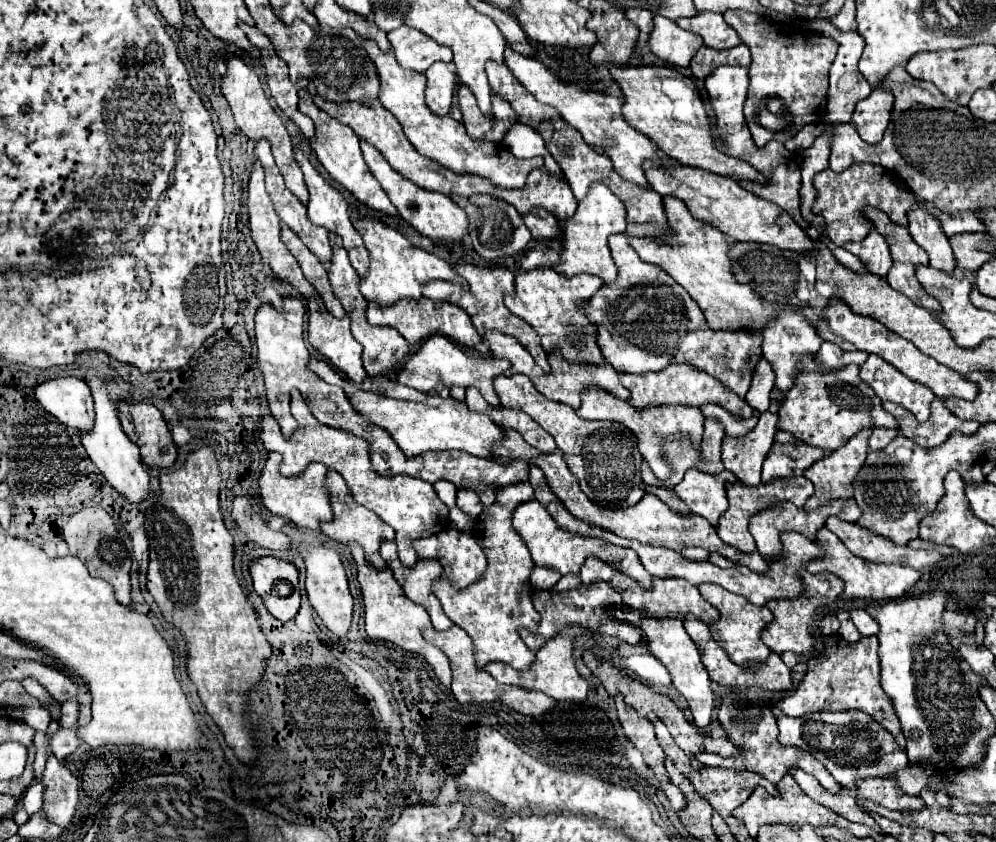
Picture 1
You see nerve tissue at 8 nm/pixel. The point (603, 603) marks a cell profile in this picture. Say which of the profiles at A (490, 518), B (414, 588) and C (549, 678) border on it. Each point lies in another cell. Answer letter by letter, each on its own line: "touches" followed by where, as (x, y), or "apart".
A: touches (530, 629)
B: apart
C: touches (549, 639)

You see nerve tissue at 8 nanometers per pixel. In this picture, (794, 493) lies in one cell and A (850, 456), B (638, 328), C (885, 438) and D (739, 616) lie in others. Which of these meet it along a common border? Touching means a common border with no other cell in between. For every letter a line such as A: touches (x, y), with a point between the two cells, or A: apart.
A: touches (813, 489)
B: apart
C: apart
D: apart

